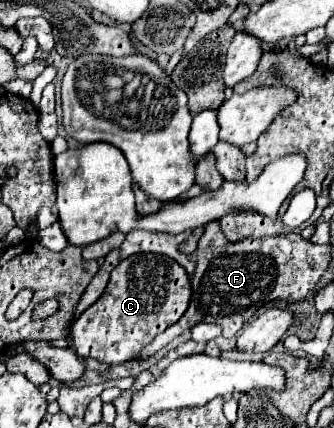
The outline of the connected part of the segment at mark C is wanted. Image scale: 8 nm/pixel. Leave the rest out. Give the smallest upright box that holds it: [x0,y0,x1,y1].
[71,253,191,365]

